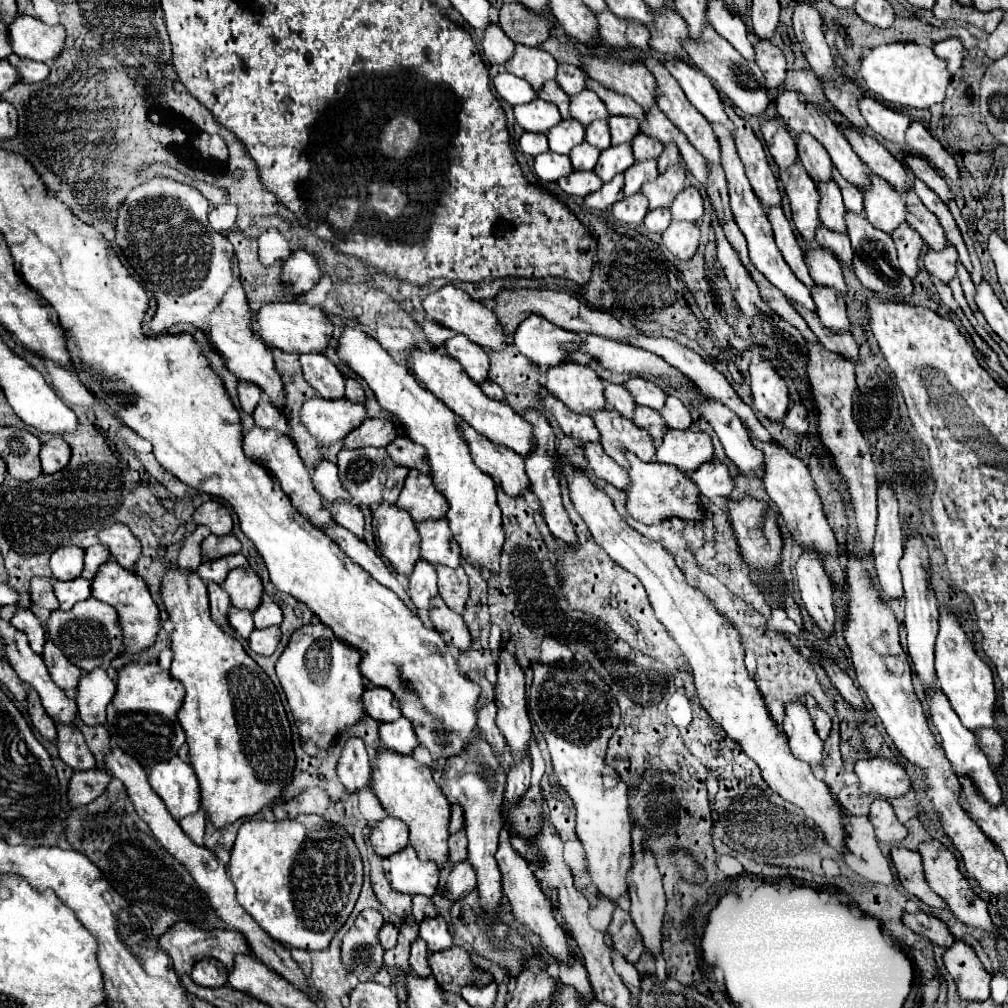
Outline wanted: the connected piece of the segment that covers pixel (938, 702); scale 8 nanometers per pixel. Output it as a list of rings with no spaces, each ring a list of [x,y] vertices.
[[[937,688],[935,690],[935,696],[927,696],[929,698],[929,706],[931,706],[931,718],[941,734],[941,746],[947,754],[947,758],[951,760],[953,764],[953,770],[959,774],[959,776],[967,776],[971,778],[977,794],[989,802],[991,806],[999,806],[1003,802],[1003,794],[1001,794],[1001,786],[997,782],[997,776],[995,776],[995,770],[991,768],[989,764],[989,758],[985,756],[985,752],[979,748],[979,742],[975,738],[975,734],[967,728],[963,728],[963,724],[959,722],[957,714],[953,712],[953,708],[949,706],[949,700],[943,696],[943,692]]]

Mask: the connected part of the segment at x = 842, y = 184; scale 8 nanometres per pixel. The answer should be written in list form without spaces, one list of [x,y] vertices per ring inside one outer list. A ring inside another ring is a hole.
[[[837,170],[833,172],[833,180],[839,184],[839,188],[841,188],[841,192],[843,192],[845,208],[847,208],[849,212],[855,212],[855,214],[863,216],[863,214],[865,214],[865,210],[863,210],[863,192],[859,192],[853,184],[849,184]]]

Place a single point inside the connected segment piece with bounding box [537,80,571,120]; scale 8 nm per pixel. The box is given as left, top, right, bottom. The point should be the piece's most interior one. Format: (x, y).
(552, 93)

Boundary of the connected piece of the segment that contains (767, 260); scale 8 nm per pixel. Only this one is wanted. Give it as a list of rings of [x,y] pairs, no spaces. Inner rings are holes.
[[[713,126],[713,132],[715,136],[719,138],[719,146],[721,146],[721,156],[723,156],[723,170],[727,174],[727,184],[729,184],[729,198],[731,198],[731,210],[733,210],[733,216],[735,216],[735,222],[737,226],[741,228],[741,232],[745,234],[747,238],[747,244],[749,244],[749,258],[751,258],[751,264],[773,284],[777,286],[789,302],[797,304],[797,306],[803,306],[811,312],[817,312],[815,308],[815,302],[811,300],[811,292],[807,292],[807,288],[803,288],[803,284],[799,284],[799,280],[793,276],[791,268],[787,268],[787,262],[783,260],[777,244],[775,244],[775,238],[773,238],[773,232],[771,232],[771,224],[769,224],[769,218],[767,214],[763,212],[763,206],[759,204],[759,200],[755,200],[755,194],[751,192],[751,184],[743,172],[743,164],[737,156],[737,150],[735,150],[735,142],[731,136],[727,136],[727,132],[723,132],[723,128],[719,126]]]

